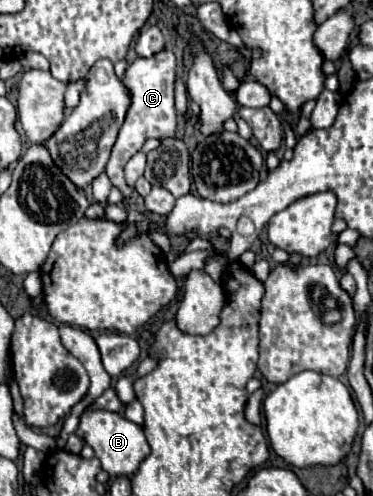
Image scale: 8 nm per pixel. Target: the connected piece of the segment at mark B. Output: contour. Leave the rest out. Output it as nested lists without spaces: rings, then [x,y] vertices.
[[[84,411],[78,427],[78,435],[86,439],[86,443],[94,449],[96,457],[102,461],[102,469],[112,477],[132,477],[138,471],[138,465],[150,455],[150,445],[144,437],[142,427],[124,419],[118,413],[110,411]]]

